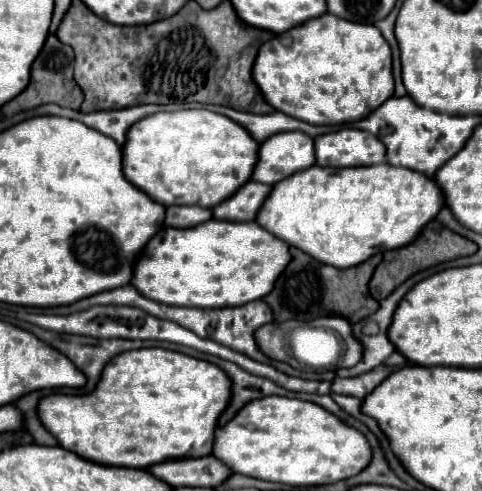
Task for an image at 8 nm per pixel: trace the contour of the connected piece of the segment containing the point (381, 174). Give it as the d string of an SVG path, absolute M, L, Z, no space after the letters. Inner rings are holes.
M385 162L361 168L313 166L273 186L269 200L257 214L257 224L323 264L351 268L375 252L403 248L413 242L443 206L443 192L435 178L417 170Z

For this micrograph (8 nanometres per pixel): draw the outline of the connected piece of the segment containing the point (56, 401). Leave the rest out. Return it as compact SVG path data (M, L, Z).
M141 348L123 352L105 368L105 376L97 390L85 396L51 394L37 406L45 428L59 440L59 444L81 458L107 466L149 468L167 460L201 458L213 452L213 440L219 416L231 402L231 378L215 364L191 358L181 352L165 348Z

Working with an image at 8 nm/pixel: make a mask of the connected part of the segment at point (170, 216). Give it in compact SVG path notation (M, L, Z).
M169 206L165 216L167 228L193 228L205 220L211 220L213 212L201 206Z

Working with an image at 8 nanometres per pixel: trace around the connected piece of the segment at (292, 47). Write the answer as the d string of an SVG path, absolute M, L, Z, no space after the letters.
M325 14L265 42L255 58L253 80L261 88L265 100L287 116L309 124L345 124L365 118L393 96L391 48L373 24L357 24L333 14Z

